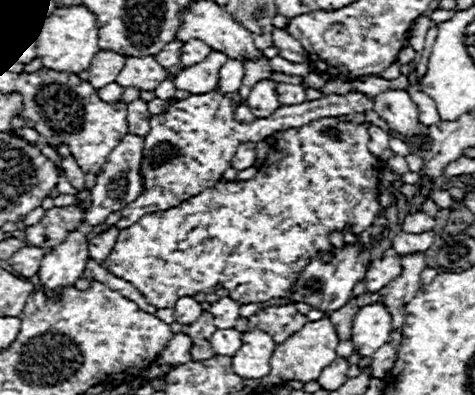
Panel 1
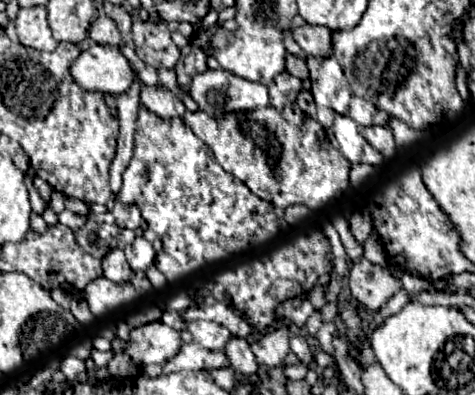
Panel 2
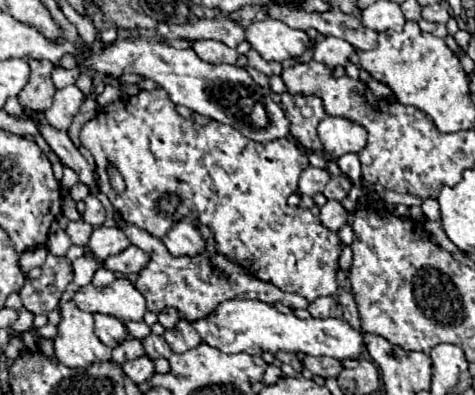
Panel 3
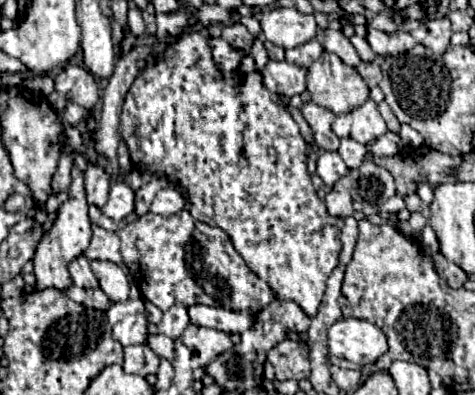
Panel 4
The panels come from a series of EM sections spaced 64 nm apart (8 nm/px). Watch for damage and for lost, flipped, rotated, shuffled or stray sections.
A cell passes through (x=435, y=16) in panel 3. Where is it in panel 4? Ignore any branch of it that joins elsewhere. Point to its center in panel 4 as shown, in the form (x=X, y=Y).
(x=461, y=21)

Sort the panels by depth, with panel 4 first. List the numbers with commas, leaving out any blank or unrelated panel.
4, 2, 1, 3

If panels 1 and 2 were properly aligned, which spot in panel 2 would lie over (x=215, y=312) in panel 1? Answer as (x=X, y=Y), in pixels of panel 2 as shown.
(x=136, y=240)

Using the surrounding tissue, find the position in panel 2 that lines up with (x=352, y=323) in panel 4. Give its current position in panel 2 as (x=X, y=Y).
(x=101, y=90)

